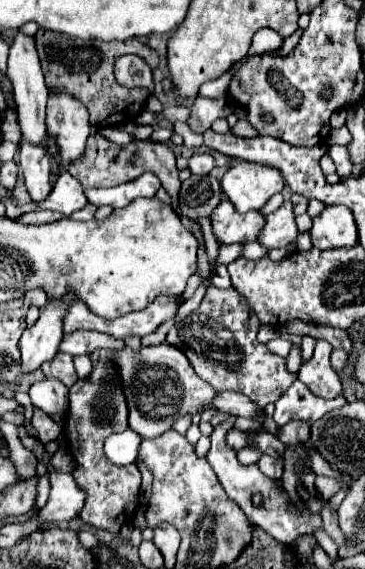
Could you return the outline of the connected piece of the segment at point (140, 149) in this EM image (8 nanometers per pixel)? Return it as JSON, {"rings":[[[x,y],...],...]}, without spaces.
{"rings":[[[90,135],[88,137],[88,145],[86,145],[86,157],[84,161],[72,165],[70,175],[74,175],[82,187],[116,187],[120,183],[132,181],[142,173],[156,173],[160,179],[162,187],[171,197],[171,206],[176,209],[179,205],[180,171],[176,167],[176,157],[166,143],[154,143],[154,141],[134,141],[126,147],[118,147],[114,143],[110,143],[106,137],[102,135]]]}

